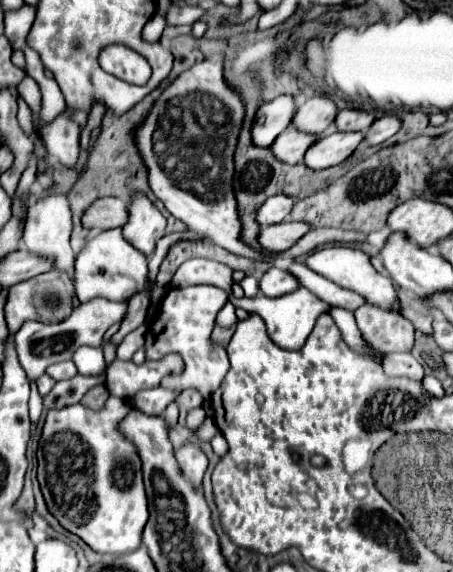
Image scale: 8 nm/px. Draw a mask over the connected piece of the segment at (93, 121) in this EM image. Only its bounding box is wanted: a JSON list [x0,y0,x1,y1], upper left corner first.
[82,106,104,136]

